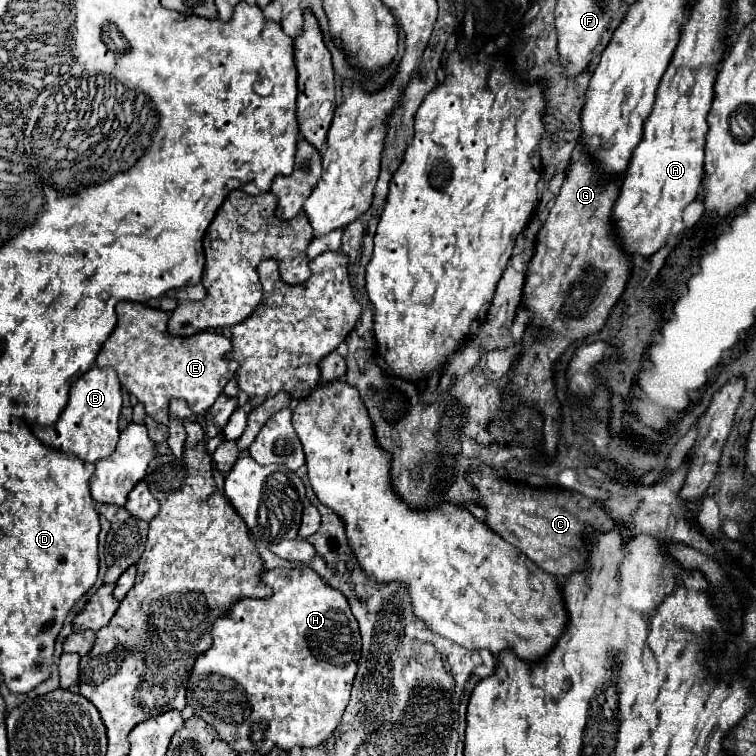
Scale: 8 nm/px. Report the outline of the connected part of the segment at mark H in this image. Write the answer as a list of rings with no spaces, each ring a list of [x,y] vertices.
[[[311,567],[271,569],[263,571],[261,579],[273,589],[271,597],[241,599],[227,615],[217,617],[213,623],[213,645],[193,665],[187,705],[193,707],[195,717],[213,725],[219,739],[235,751],[265,755],[273,747],[281,747],[283,751],[295,745],[317,747],[335,731],[347,707],[357,657],[361,657],[359,625],[349,611],[345,595],[325,585]]]

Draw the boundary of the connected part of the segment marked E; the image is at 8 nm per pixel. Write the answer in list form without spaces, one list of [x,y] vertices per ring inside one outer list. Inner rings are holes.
[[[121,301],[115,311],[117,325],[103,343],[95,363],[99,367],[111,365],[121,385],[145,405],[147,415],[157,423],[167,425],[171,399],[185,399],[195,415],[205,413],[223,393],[227,381],[235,377],[239,365],[225,359],[225,353],[231,349],[231,341],[225,335],[215,331],[201,331],[189,337],[169,335],[167,315],[143,303]]]

